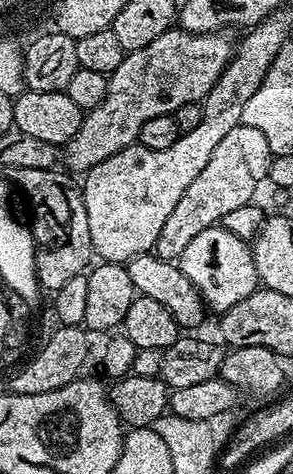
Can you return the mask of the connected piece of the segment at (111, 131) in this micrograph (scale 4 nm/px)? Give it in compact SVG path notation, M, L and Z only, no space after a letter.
M181 28L164 31L152 44L129 51L126 59L108 75L108 92L96 108L85 111L76 136L64 146L64 166L70 172L85 172L96 164L135 145L140 128L152 116L173 114L184 104L201 103L212 92L212 84L230 62L232 42L225 33L190 34Z

